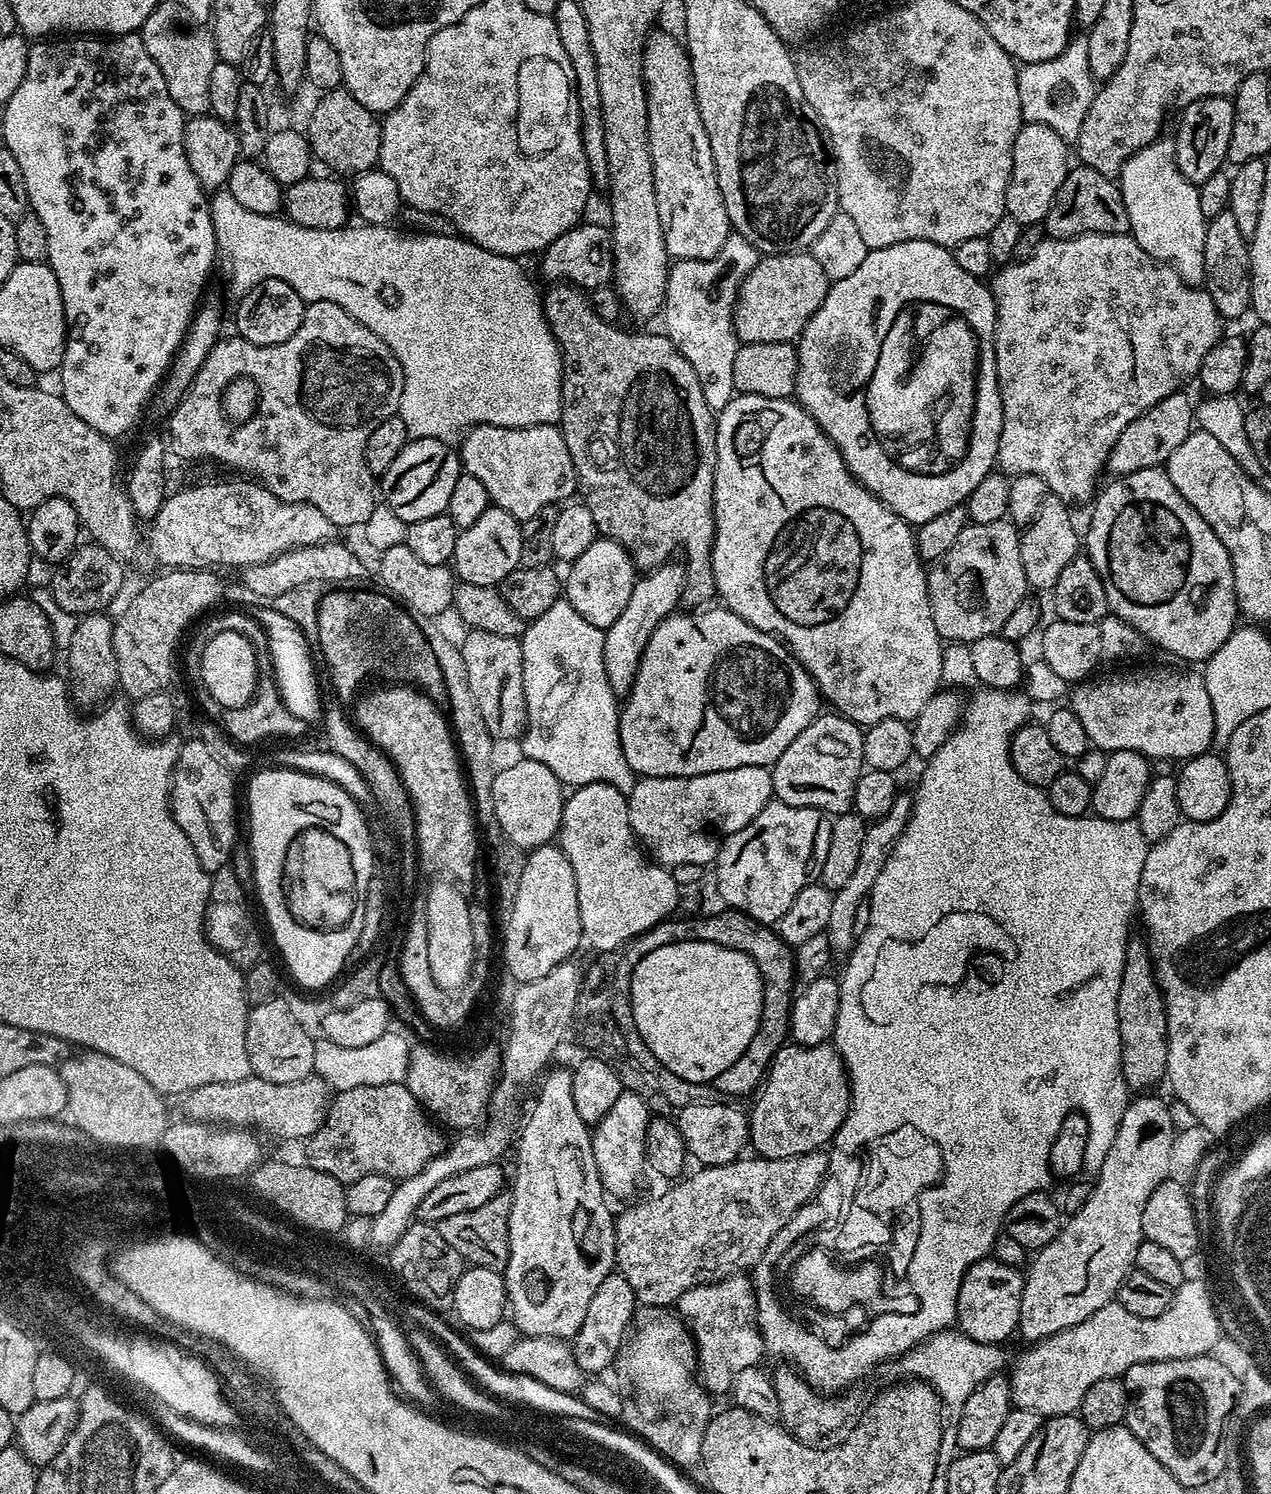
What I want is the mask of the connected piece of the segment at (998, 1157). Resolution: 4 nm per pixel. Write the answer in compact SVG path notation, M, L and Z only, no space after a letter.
M980 686L977 689L977 692L969 700L966 700L966 707L963 709L960 723L956 725L952 735L946 738L946 742L942 742L942 746L938 746L938 750L934 755L927 757L925 764L928 765L925 766L924 773L920 776L920 785L917 786L916 792L914 791L910 818L906 822L902 834L897 838L895 846L892 847L891 854L886 858L886 866L882 866L882 874L878 874L878 882L874 882L872 895L867 897L866 903L870 906L870 926L866 931L859 933L858 939L853 944L852 951L847 957L846 963L848 965L844 968L844 977L839 977L840 1009L838 1010L836 1031L834 1033L834 1047L840 1053L840 1057L844 1059L844 1066L850 1081L848 1118L832 1139L833 1145L836 1144L835 1149L839 1152L859 1153L870 1142L885 1139L895 1128L901 1126L916 1128L921 1136L929 1140L934 1136L940 1136L940 1140L944 1140L944 1147L941 1149L944 1157L944 1167L942 1169L942 1182L936 1184L940 1189L940 1192L936 1192L936 1196L944 1196L944 1192L948 1192L948 1188L952 1188L952 1192L956 1192L956 1188L960 1188L960 1184L964 1184L964 1236L948 1236L948 1268L906 1268L907 1287L917 1295L919 1300L917 1312L912 1313L912 1336L908 1336L908 1340L900 1340L900 1332L896 1332L896 1328L900 1328L900 1324L896 1324L896 1320L888 1320L888 1324L879 1324L876 1318L872 1318L867 1321L863 1330L849 1336L838 1346L836 1351L832 1352L832 1356L828 1356L828 1360L832 1360L832 1384L836 1384L840 1390L847 1389L848 1384L854 1383L859 1376L866 1375L875 1364L884 1364L891 1361L892 1359L888 1352L896 1353L898 1358L903 1357L912 1348L916 1347L916 1336L926 1340L932 1333L951 1329L956 1324L958 1290L962 1286L964 1275L968 1273L968 1268L972 1264L976 1264L980 1260L989 1259L991 1252L988 1251L995 1246L996 1235L999 1232L1001 1235L1002 1225L1007 1221L1010 1206L1014 1206L1014 1202L1018 1202L1018 1198L1026 1198L1026 1194L1031 1192L1043 1192L1049 1187L1048 1183L1053 1183L1052 1167L1048 1165L1050 1162L1050 1146L1060 1132L1060 1127L1063 1126L1064 1119L1067 1116L1073 1115L1078 1110L1079 1115L1086 1118L1088 1128L1119 1128L1122 1122L1122 1114L1128 1109L1130 1103L1130 1089L1124 1080L1124 1072L1122 1070L1122 1038L1120 1037L1120 1019L1118 1018L1118 998L1120 997L1120 987L1124 977L1126 946L1130 939L1128 927L1132 924L1132 916L1134 920L1138 912L1142 866L1146 866L1146 854L1148 853L1150 842L1142 834L1142 830L1135 819L1104 820L1101 816L1095 814L1087 816L1058 814L1054 810L1054 806L1050 806L1047 791L1023 780L1018 774L1018 770L1014 770L1012 765L1012 734L1021 728L1023 724L1029 723L1031 716L1028 715L1034 709L1028 696L1023 691L1009 690L1007 688L985 688Z

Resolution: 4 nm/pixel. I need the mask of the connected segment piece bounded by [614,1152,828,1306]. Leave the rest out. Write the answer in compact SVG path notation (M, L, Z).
M808 1152L808 1160L795 1160L793 1156L788 1156L788 1164L745 1164L743 1159L738 1159L732 1164L713 1164L711 1166L697 1167L697 1172L685 1175L679 1182L673 1183L672 1188L668 1188L661 1194L657 1200L648 1200L645 1204L636 1204L633 1208L628 1208L624 1213L615 1217L616 1226L616 1263L619 1275L624 1276L626 1282L630 1284L630 1290L634 1290L637 1301L644 1306L672 1306L675 1305L676 1299L682 1294L686 1294L686 1290L690 1290L697 1283L711 1284L714 1280L725 1280L728 1276L734 1276L743 1273L744 1268L748 1268L751 1264L759 1265L763 1258L763 1252L770 1245L771 1239L784 1226L786 1222L790 1222L792 1216L795 1215L801 1207L817 1195L816 1191L822 1188L825 1179L820 1176L823 1172L826 1176L828 1173L824 1171L824 1160L816 1160L816 1156Z

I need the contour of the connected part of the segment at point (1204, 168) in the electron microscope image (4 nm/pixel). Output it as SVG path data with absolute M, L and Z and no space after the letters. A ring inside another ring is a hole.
M1226 96L1201 98L1183 105L1180 125L1176 128L1176 161L1178 170L1191 183L1199 186L1210 174L1225 167L1230 150L1230 130L1234 130L1234 103Z

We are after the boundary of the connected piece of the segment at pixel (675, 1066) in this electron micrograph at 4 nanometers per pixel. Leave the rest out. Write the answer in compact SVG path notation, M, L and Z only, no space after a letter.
M680 940L677 944L650 950L632 975L632 1013L642 1038L650 1046L654 1058L662 1062L678 1078L701 1086L715 1082L727 1067L732 1067L750 1045L759 1028L763 1010L764 980L758 966L744 952L731 946L710 942Z

